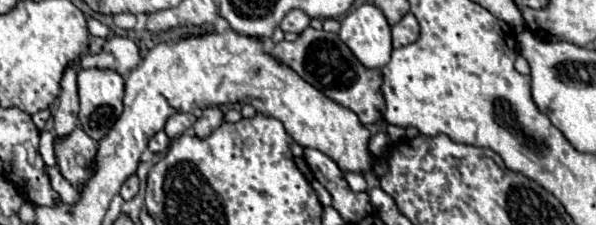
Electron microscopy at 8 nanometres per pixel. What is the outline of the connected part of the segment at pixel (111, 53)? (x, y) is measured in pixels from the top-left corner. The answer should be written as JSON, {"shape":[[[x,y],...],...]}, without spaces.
{"shape":[[[109,37],[99,55],[83,55],[81,65],[85,69],[111,69],[125,77],[141,61],[139,47],[125,37]]]}

